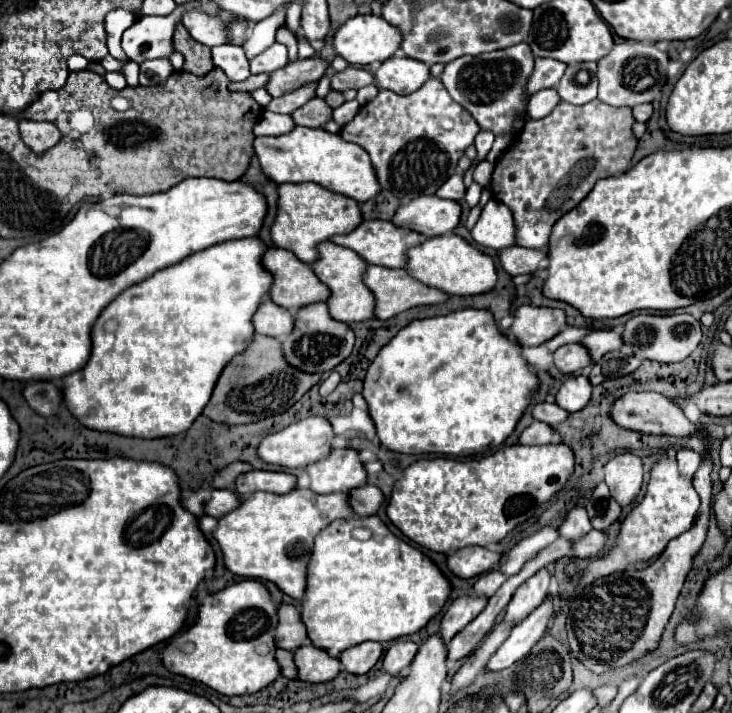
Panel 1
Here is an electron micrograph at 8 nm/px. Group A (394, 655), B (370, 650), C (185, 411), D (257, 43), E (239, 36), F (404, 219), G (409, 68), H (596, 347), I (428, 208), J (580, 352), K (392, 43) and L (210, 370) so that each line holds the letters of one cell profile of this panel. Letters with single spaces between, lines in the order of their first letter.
A
B
C L
D
E
F I
G
H
J
K

